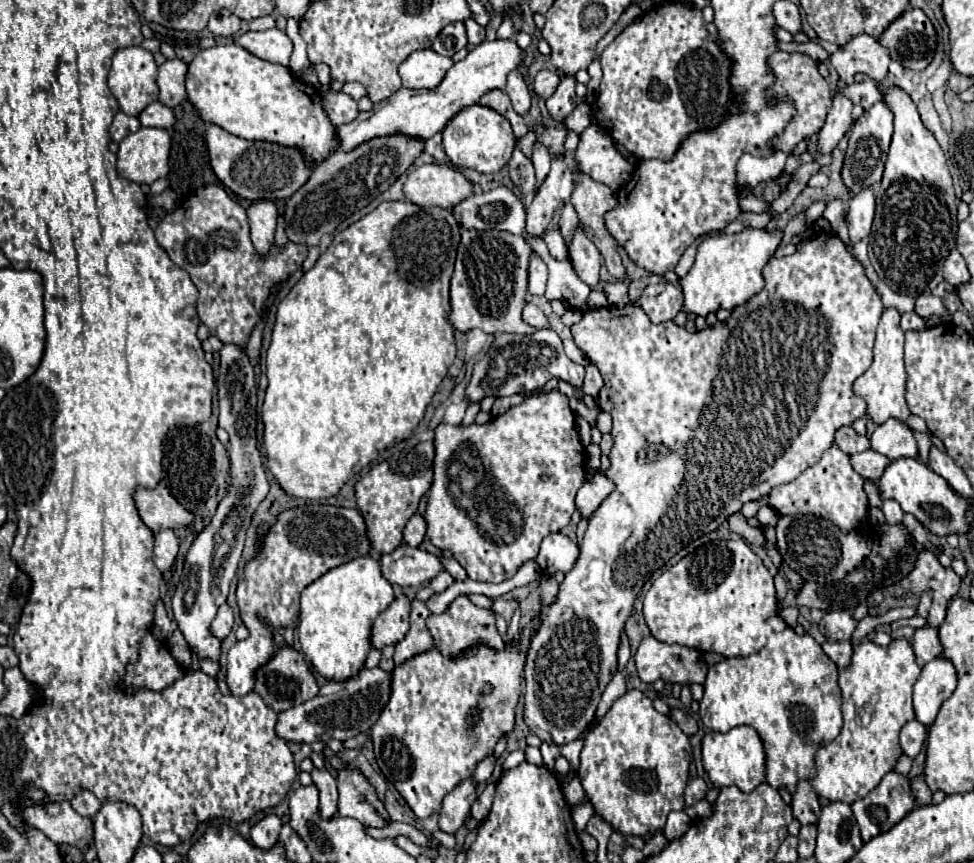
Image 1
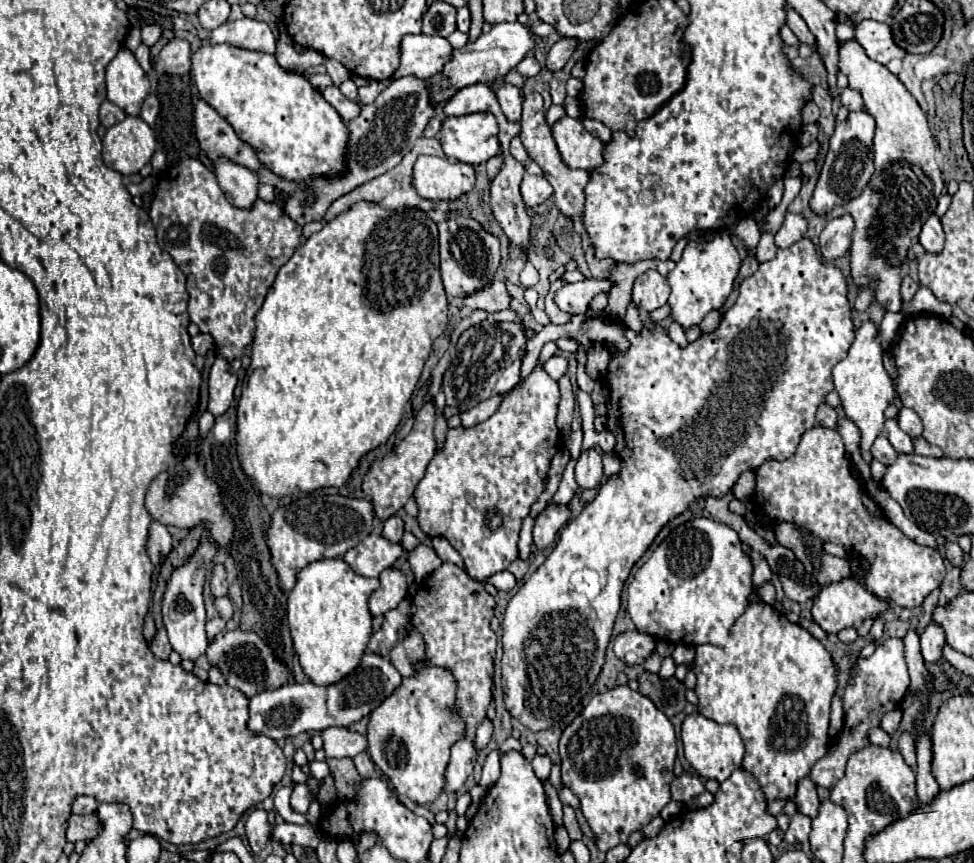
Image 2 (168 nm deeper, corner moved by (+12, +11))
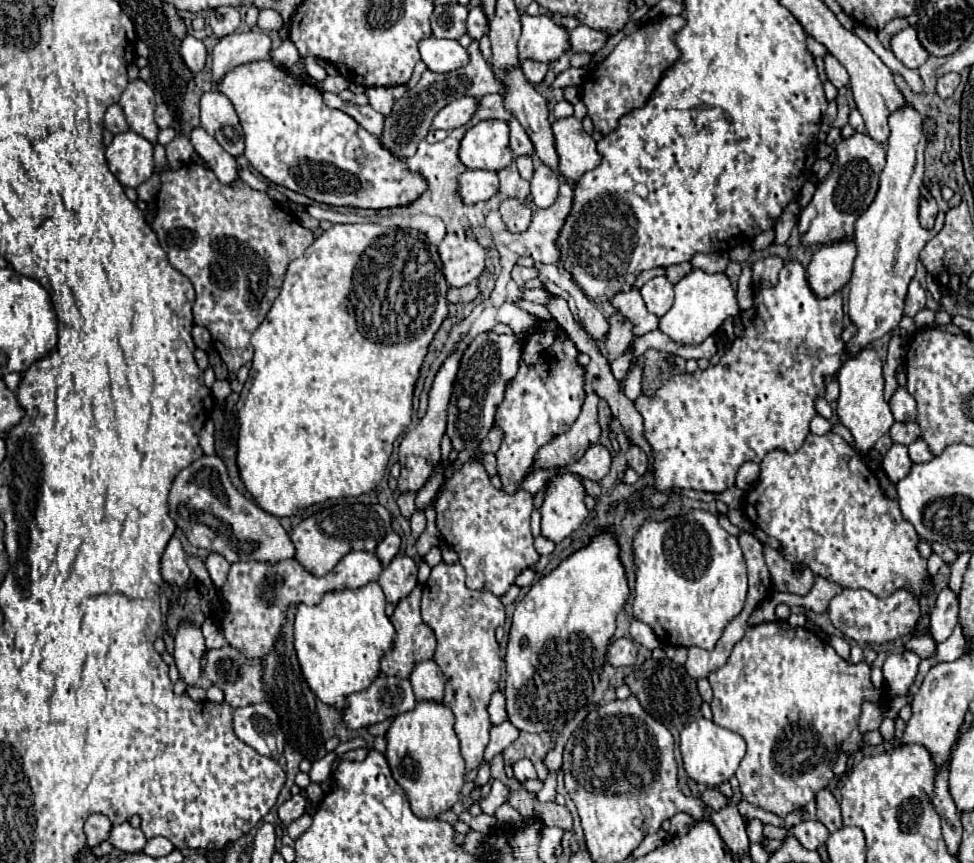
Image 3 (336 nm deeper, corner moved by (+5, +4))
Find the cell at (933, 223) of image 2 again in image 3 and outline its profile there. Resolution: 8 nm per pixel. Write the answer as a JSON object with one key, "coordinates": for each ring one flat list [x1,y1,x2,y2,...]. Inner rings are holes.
{"coordinates":[[925,195,919,205,919,223,923,223,923,227,931,229,935,223,935,217,937,217,937,203,931,195]]}

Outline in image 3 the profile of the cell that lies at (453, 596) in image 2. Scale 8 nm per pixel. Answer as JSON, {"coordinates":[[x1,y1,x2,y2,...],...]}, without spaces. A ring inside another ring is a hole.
{"coordinates":[[437,563,431,569,429,581,423,587,423,599,421,599,421,617,423,621,435,631,437,637,437,651,435,651,435,663,441,667,447,683,445,683,445,705,455,715,455,733,461,743,461,755,467,763,467,771,473,767,479,767,483,761,483,751,489,743,489,713,487,703,499,687,501,677,501,657,499,657,499,643,495,641,495,627,505,623,505,607,499,597,491,595,491,591,471,591,465,585,465,571,459,563]]}

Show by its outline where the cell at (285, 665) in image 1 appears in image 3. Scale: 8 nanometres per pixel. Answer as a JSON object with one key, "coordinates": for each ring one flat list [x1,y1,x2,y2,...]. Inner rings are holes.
{"coordinates":[[233,647,211,649,205,675,223,691,225,703,231,707,245,707,265,701,261,661,247,659]]}

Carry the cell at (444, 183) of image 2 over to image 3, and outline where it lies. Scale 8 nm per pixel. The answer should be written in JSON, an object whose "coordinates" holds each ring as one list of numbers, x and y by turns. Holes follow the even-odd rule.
{"coordinates":[[465,171,459,175,459,191,465,205,489,201,499,191,499,177,495,171]]}

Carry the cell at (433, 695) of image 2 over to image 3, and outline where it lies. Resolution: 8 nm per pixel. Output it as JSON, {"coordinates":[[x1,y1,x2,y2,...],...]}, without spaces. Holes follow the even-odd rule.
{"coordinates":[[417,701,413,711,397,715,387,731,385,757,417,817,435,819,459,801,465,783,465,761,459,753,459,739,453,731,451,709,445,703]]}

